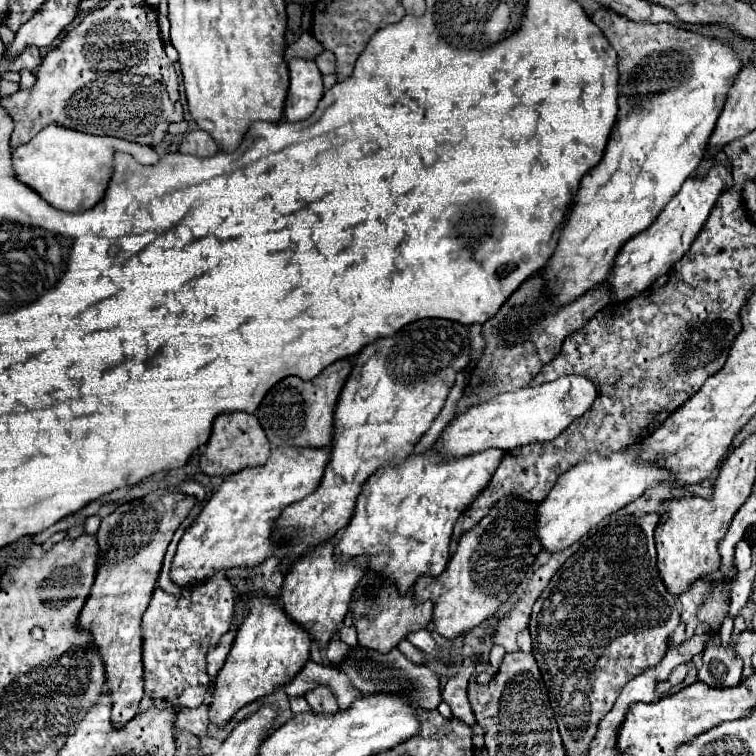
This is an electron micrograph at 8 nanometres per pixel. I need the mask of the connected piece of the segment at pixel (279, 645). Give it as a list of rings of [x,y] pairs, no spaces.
[[[246,584],[246,590],[248,592],[238,594],[238,600],[248,606],[248,612],[238,624],[230,654],[214,680],[216,692],[210,704],[210,720],[218,726],[224,726],[244,704],[270,694],[272,688],[284,686],[308,662],[310,654],[312,638],[304,628],[288,618],[288,614],[280,606],[280,600],[268,596],[266,592],[252,594],[250,584]]]

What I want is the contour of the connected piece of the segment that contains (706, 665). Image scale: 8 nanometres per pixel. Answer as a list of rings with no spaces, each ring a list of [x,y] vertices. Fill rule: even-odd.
[[[708,644],[702,654],[702,668],[698,670],[698,680],[712,686],[736,686],[742,676],[742,658],[734,648],[722,648],[718,644]]]

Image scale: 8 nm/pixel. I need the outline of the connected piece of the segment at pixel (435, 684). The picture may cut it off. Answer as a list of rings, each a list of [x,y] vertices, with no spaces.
[[[354,646],[350,648],[350,652],[346,654],[346,658],[334,666],[336,670],[344,672],[352,686],[364,694],[372,694],[372,692],[392,692],[392,694],[406,694],[410,700],[414,700],[416,706],[420,708],[438,708],[438,704],[442,702],[440,698],[440,682],[438,676],[428,670],[426,666],[418,666],[412,664],[398,648],[390,650],[388,654],[372,650],[372,648],[364,648],[364,646]]]

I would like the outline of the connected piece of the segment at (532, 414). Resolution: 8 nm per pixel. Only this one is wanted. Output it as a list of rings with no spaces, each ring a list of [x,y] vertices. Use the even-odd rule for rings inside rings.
[[[570,374],[542,386],[528,386],[524,390],[504,392],[488,402],[470,406],[464,414],[452,420],[440,434],[440,450],[448,456],[468,456],[486,448],[512,450],[524,444],[554,440],[572,420],[582,416],[598,398],[592,380]]]

